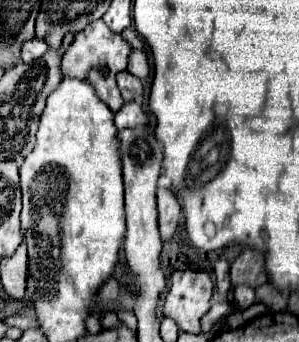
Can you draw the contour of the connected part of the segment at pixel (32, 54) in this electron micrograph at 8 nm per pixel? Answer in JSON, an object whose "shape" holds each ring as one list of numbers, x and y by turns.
{"shape":[[28,40,24,42,24,48,22,48,22,60,24,62,32,62,32,60,38,60,44,52,48,50,48,44,44,40]]}

